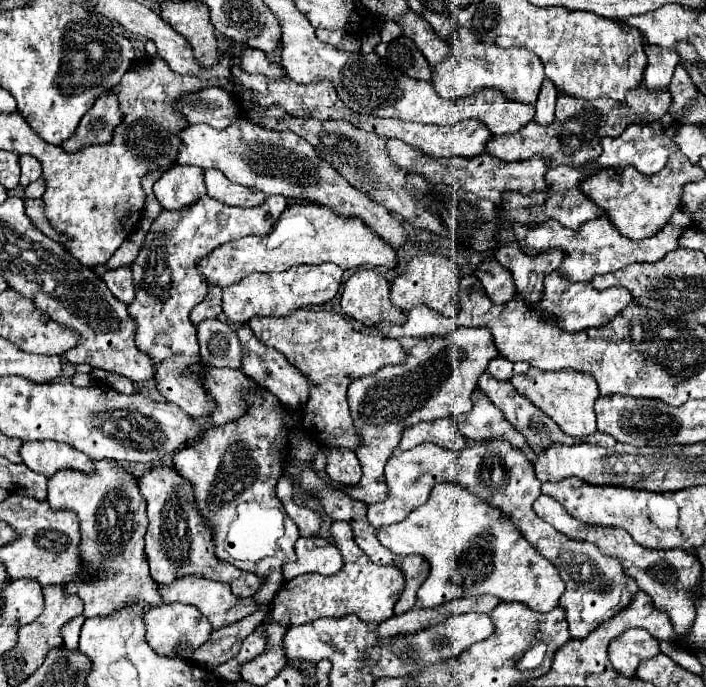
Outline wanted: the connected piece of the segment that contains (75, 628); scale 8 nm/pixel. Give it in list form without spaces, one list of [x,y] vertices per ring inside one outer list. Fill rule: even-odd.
[[[77,616],[75,620],[71,620],[69,624],[63,626],[63,642],[67,646],[67,650],[77,650],[77,644],[79,644],[79,632],[81,632],[81,626],[83,626],[85,618],[83,616]]]

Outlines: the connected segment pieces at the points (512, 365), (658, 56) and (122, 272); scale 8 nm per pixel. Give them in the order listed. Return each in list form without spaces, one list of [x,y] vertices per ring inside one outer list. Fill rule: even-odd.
[[[497,356],[497,358],[493,358],[493,360],[489,362],[489,368],[487,368],[487,370],[489,370],[495,378],[499,378],[499,380],[509,380],[509,378],[515,376],[515,374],[521,374],[521,372],[529,370],[529,366],[523,364],[523,362],[511,362],[511,360],[503,358],[503,356]]]
[[[647,46],[645,50],[649,62],[645,68],[645,88],[647,90],[667,90],[673,78],[673,70],[679,64],[679,54],[675,50],[665,50],[657,46]]]
[[[129,266],[109,270],[107,274],[103,274],[103,282],[109,286],[109,290],[113,292],[115,298],[119,298],[125,304],[133,302],[135,290],[133,290],[133,278],[131,278],[131,268]]]

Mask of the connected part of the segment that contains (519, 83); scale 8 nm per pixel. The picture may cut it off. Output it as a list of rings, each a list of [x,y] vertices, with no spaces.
[[[459,28],[451,42],[451,56],[435,68],[431,84],[435,86],[437,94],[447,100],[469,96],[479,88],[495,88],[501,90],[509,100],[535,104],[543,80],[545,80],[543,64],[539,56],[535,56],[533,52],[525,48],[499,48],[495,44],[485,48],[465,28]]]

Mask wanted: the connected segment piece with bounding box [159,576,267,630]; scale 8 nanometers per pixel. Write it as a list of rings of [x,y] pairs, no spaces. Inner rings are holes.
[[[185,576],[181,580],[175,580],[169,586],[159,586],[159,592],[163,596],[165,602],[183,602],[183,604],[193,604],[201,610],[201,614],[211,622],[211,626],[223,628],[225,624],[233,624],[237,620],[241,620],[243,616],[253,614],[259,608],[267,606],[257,606],[251,598],[237,598],[231,594],[231,588],[225,582],[215,582],[215,580],[207,580],[207,578],[199,578],[199,576]]]

